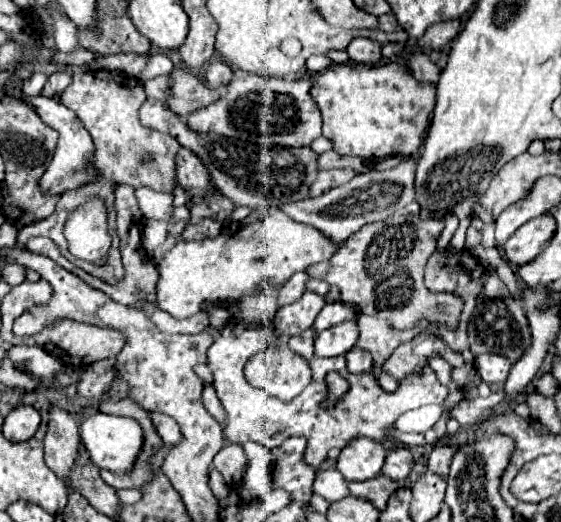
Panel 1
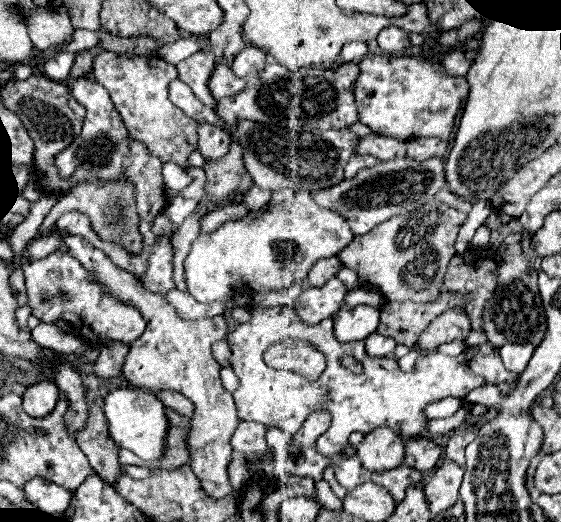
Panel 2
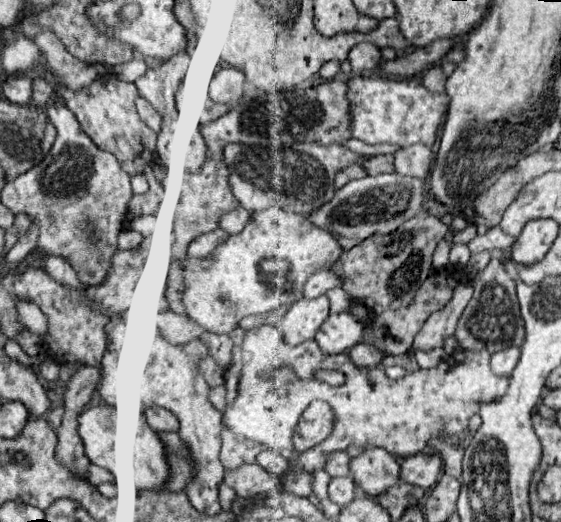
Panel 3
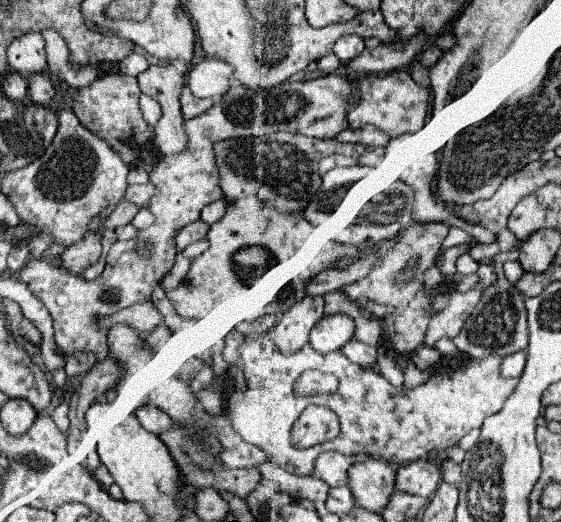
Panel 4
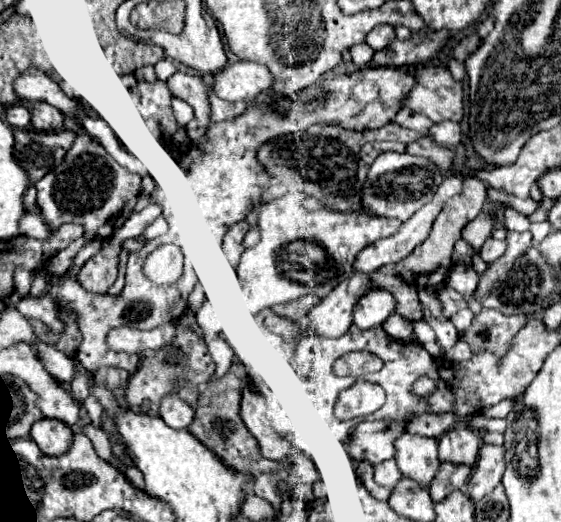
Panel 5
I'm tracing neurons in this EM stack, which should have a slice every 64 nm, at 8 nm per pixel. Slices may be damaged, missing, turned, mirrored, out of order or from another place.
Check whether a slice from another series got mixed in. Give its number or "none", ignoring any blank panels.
none

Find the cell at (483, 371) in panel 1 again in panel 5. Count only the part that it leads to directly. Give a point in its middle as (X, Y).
(554, 317)

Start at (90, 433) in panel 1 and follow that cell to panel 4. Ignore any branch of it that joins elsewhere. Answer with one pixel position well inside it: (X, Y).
(140, 462)

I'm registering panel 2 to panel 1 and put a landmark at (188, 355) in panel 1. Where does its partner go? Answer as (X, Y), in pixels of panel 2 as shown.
(210, 336)

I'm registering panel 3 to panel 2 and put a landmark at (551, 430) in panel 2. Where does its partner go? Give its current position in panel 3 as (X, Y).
(544, 440)

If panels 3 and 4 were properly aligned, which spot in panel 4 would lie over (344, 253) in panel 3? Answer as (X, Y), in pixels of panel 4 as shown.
(337, 255)

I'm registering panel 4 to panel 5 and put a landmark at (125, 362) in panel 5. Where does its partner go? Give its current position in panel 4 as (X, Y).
(96, 345)

